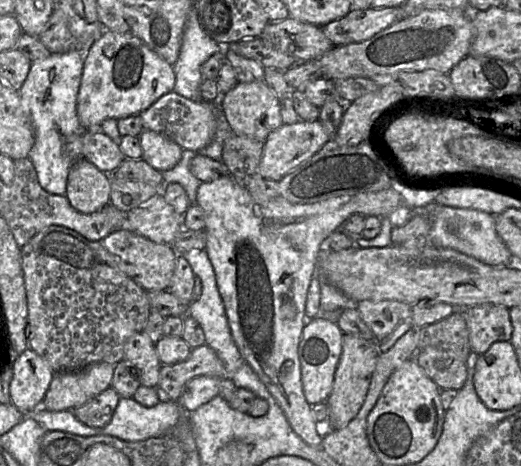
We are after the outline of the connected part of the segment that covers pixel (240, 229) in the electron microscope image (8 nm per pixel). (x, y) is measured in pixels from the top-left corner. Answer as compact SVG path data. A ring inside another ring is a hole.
M223 176L211 182L202 182L197 190L195 204L197 204L204 213L204 229L207 234L205 251L207 252L214 268L217 288L224 304L233 340L237 345L239 352L241 353L245 363L247 363L254 370L272 396L276 399L294 432L307 444L314 447L320 447L322 444L322 437L317 432L317 420L312 410L313 405L310 405L304 396L301 380L301 365L298 356L298 346L306 324L305 306L309 285L311 280L319 272L319 258L321 257L321 252L323 251L323 243L325 239L335 230L341 229L343 223L353 214L361 214L365 217L377 216L382 218L388 217L388 215L397 208L406 206L406 200L401 194L401 189L393 185L380 191L343 195L312 204L291 204L285 199L274 199L266 204L258 204L254 201L250 193L239 185L231 176Z

